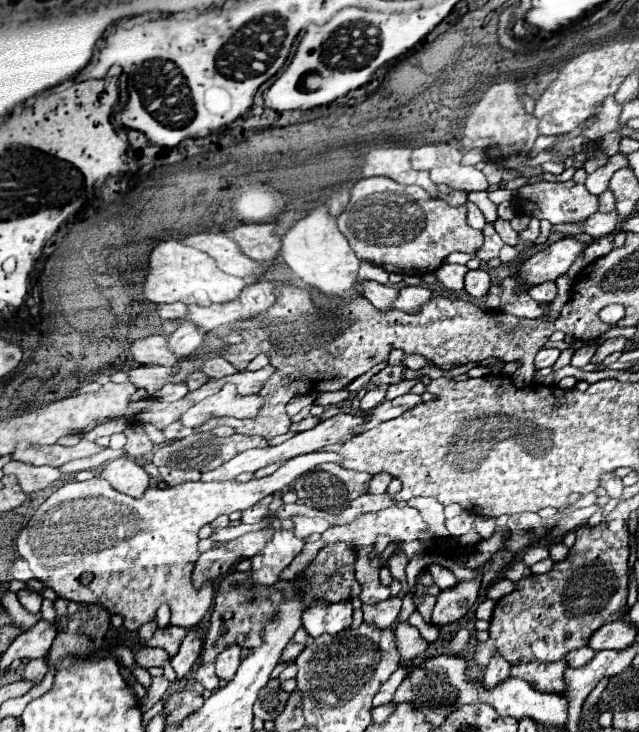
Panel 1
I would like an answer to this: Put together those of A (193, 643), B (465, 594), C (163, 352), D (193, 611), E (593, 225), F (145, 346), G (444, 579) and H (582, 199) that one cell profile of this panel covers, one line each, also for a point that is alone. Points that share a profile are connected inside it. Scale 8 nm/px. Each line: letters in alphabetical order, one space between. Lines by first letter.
A
B
C F
D
E
G
H

